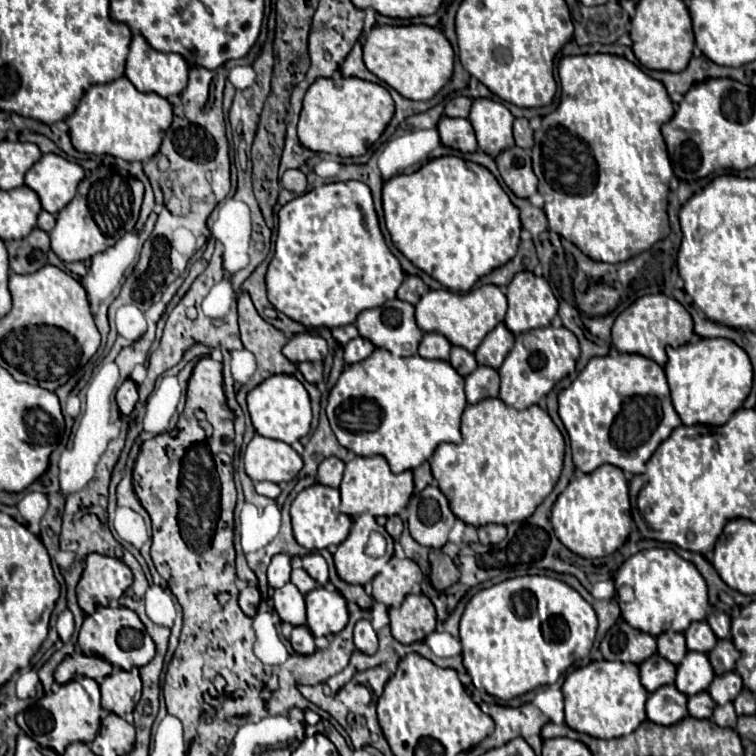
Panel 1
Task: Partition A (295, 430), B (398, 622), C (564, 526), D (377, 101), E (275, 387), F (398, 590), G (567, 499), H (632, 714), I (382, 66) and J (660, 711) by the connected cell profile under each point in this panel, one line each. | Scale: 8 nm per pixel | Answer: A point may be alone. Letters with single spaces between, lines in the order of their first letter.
A E
B
C G
D
F
H
I
J

